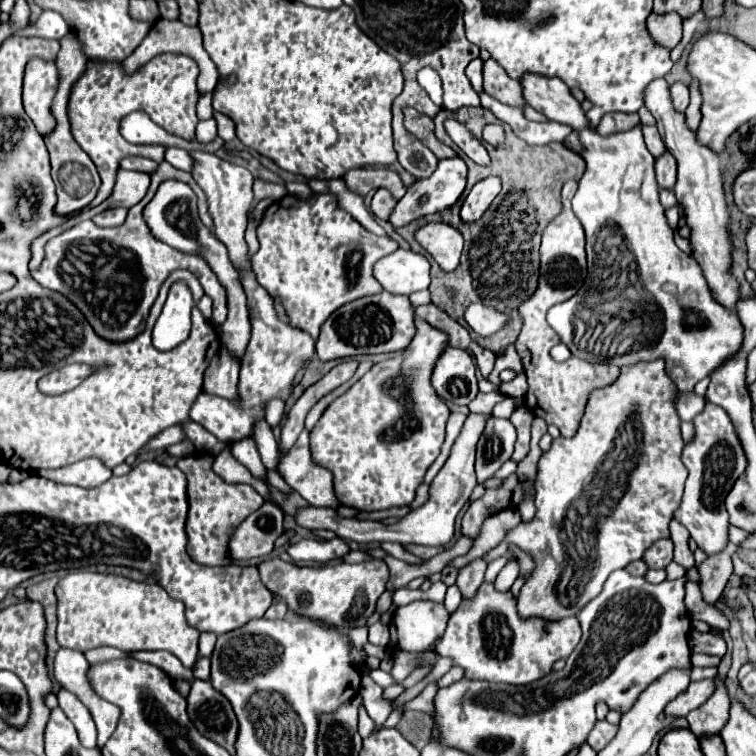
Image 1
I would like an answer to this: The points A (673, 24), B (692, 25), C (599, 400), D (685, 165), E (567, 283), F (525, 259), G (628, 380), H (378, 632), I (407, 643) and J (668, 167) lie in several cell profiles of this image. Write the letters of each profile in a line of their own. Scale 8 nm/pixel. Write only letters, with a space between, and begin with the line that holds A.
A
B
C G
D
E
F
H
I
J

